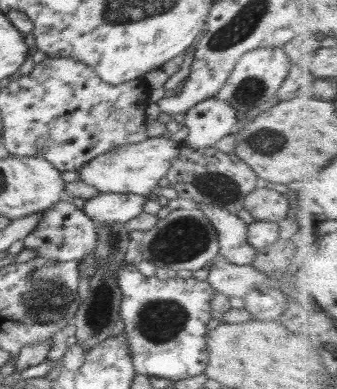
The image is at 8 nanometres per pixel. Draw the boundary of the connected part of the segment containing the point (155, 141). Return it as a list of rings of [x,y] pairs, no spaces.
[[[170,135],[147,137],[140,143],[113,147],[103,155],[95,156],[89,163],[79,167],[79,180],[95,186],[99,193],[137,194],[152,197],[159,181],[166,177],[171,169],[171,161],[179,157],[179,147],[183,145],[173,141]]]

